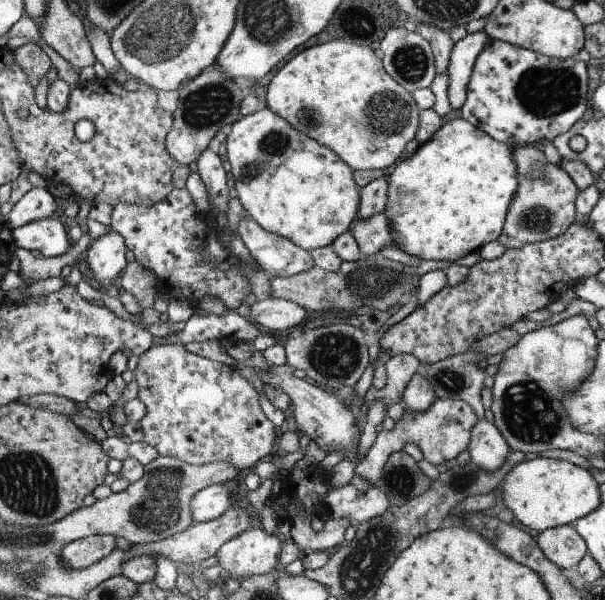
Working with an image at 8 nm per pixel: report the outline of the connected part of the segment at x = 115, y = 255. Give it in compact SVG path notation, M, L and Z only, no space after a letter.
M110 228L105 235L91 241L85 258L95 287L104 288L118 280L127 266L127 250L122 235Z

